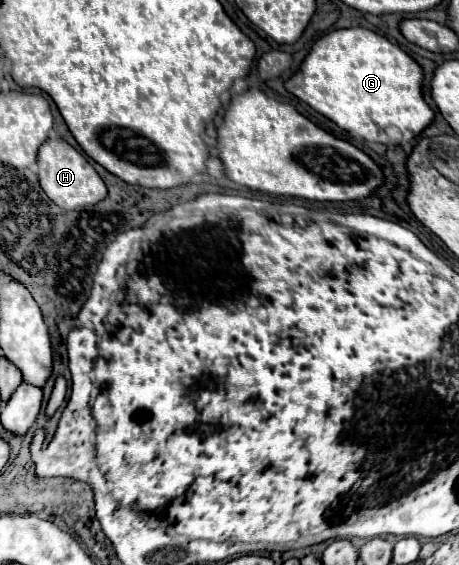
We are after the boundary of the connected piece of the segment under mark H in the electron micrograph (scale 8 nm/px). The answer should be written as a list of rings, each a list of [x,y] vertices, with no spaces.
[[[48,139],[38,151],[38,179],[42,191],[64,211],[88,209],[106,197],[104,181],[92,169],[88,159],[62,139]]]

